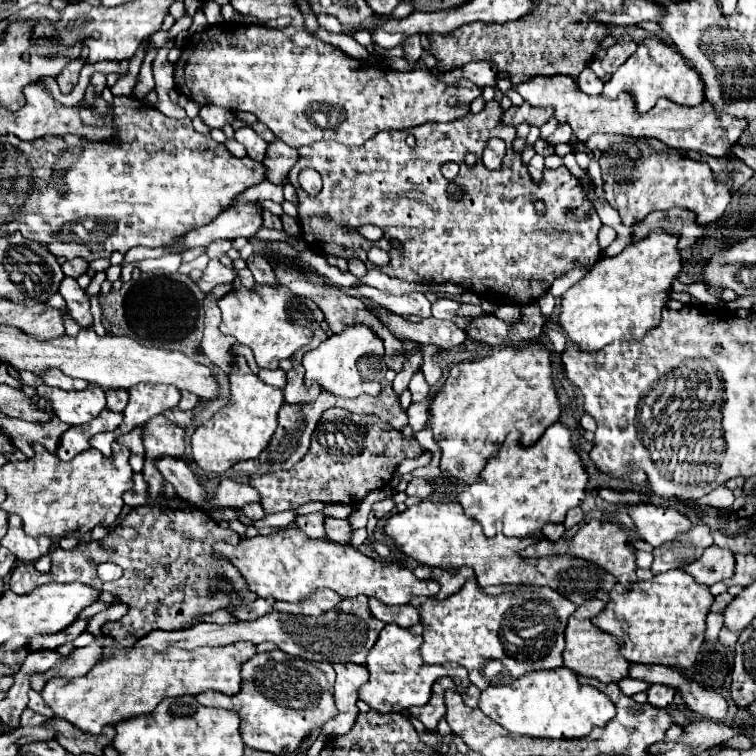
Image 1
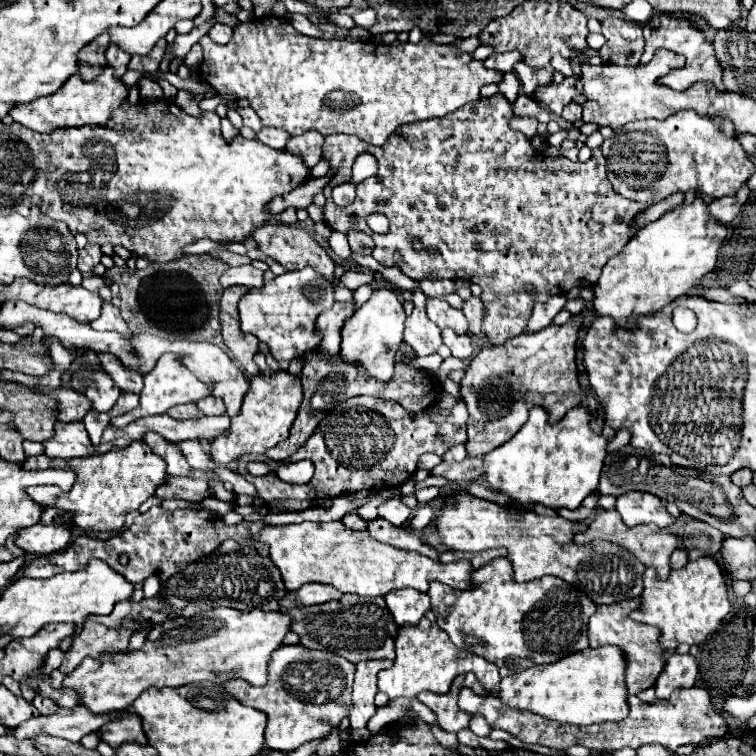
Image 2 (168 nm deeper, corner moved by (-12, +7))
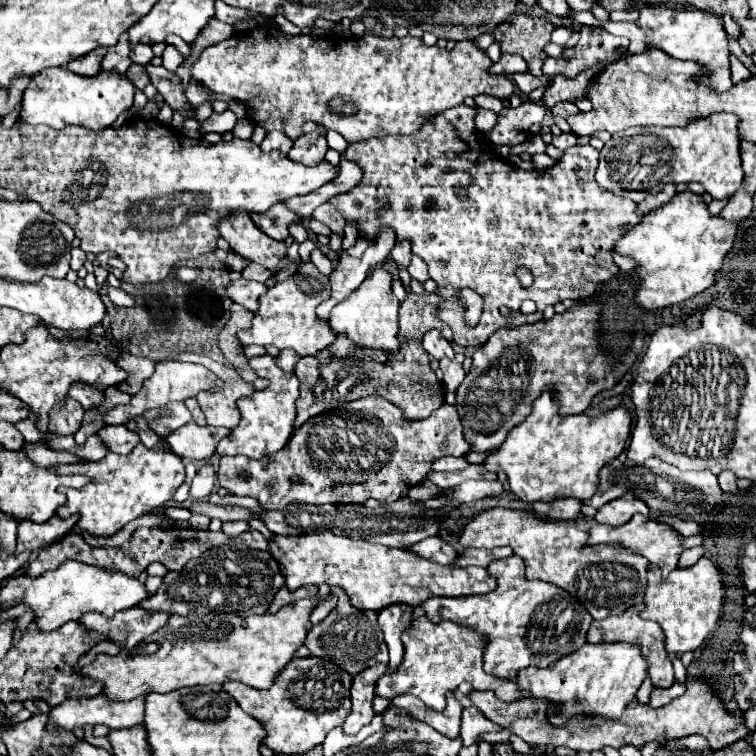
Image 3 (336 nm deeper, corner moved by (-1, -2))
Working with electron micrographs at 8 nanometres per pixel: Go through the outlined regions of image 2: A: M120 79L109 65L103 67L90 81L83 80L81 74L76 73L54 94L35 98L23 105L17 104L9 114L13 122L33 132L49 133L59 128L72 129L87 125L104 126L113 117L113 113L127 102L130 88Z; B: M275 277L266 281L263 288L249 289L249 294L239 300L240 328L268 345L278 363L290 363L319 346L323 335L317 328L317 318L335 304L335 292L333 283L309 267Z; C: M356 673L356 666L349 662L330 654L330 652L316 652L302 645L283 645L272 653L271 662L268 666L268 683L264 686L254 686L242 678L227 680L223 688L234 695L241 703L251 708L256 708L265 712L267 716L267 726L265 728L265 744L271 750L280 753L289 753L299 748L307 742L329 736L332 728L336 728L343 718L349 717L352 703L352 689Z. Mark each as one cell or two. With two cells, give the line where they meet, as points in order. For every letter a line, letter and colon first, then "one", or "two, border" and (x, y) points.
A: one
B: one
C: one

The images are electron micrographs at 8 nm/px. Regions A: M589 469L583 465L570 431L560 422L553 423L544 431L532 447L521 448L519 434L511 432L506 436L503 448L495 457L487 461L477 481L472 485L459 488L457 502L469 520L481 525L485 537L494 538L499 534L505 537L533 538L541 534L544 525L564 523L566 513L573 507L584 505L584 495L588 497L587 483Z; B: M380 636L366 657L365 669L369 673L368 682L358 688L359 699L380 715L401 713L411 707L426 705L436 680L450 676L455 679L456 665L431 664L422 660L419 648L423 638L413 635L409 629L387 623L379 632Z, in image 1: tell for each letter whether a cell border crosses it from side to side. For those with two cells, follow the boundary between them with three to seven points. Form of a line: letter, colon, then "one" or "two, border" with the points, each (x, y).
A: one
B: one

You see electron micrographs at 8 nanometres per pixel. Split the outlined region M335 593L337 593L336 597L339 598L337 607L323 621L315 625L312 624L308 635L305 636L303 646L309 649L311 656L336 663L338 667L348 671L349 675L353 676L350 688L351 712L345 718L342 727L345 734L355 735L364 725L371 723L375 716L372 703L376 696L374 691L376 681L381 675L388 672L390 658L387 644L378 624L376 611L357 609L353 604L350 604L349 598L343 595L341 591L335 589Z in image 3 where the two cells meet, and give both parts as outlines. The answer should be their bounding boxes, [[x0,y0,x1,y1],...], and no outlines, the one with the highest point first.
[[303,589,390,676],[342,663,388,735]]

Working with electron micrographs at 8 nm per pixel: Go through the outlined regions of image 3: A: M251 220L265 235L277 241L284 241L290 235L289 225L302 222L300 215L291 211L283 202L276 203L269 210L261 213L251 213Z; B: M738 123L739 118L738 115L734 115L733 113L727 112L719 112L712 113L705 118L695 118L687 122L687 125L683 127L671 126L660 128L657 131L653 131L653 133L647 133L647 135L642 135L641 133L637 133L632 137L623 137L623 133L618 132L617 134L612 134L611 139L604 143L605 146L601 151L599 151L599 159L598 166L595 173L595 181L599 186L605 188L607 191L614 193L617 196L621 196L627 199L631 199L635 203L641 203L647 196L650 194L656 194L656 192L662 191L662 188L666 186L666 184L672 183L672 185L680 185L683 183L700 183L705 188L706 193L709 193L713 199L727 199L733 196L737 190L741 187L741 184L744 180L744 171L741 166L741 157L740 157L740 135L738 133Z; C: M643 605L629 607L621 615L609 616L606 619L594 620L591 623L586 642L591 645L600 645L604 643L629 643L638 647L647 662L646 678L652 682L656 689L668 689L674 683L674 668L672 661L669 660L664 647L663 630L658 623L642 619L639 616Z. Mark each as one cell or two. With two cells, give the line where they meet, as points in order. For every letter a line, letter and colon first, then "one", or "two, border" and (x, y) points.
A: one
B: one
C: one

